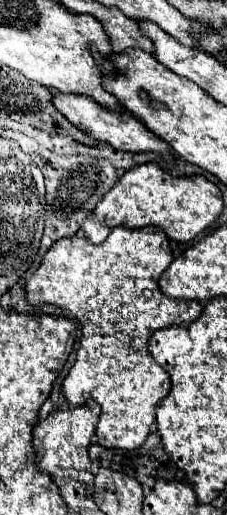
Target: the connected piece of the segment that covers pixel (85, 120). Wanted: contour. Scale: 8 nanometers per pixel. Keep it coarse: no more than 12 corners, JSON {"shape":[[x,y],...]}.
{"shape":[[56,94],[54,106],[78,130],[126,152],[174,156],[130,112],[90,96]]}

